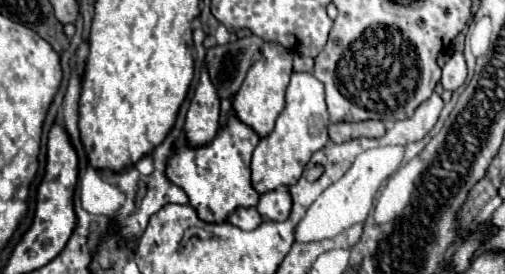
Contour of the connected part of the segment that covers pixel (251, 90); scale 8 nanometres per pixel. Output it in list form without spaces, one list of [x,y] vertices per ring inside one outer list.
[[[266,42],[262,46],[262,58],[252,64],[244,84],[240,86],[238,94],[232,100],[232,110],[238,116],[238,120],[250,124],[250,128],[254,128],[254,132],[258,132],[260,138],[268,136],[274,130],[274,120],[284,108],[284,92],[290,82],[290,76],[292,76],[292,54],[276,42]]]

